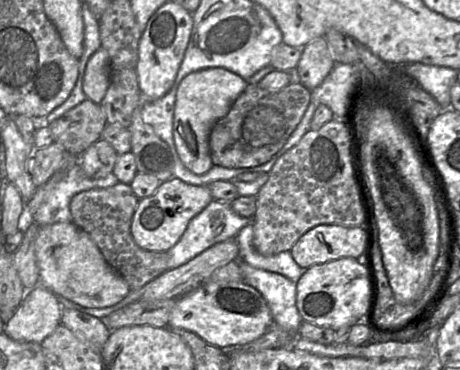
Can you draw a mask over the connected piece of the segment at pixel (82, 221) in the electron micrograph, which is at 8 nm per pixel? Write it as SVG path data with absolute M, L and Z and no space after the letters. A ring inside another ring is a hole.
M118 182L108 188L94 188L76 194L70 202L72 223L86 232L104 259L128 284L137 290L168 270L167 252L150 252L140 248L131 235L131 222L139 198L130 184Z

